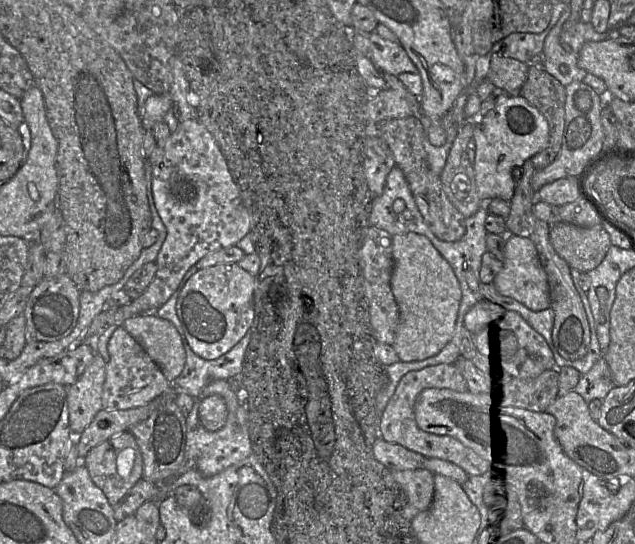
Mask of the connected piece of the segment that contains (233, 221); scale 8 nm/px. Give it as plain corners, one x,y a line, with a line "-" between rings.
196,119
179,122
167,140
161,161
152,169
152,192
166,227
166,238
155,261
155,277
138,298
117,309
104,309
99,313
79,342
94,342
106,328
120,326
132,316
156,313
176,291
185,273
200,259
219,249
236,246
251,231
250,215
226,161
213,136

